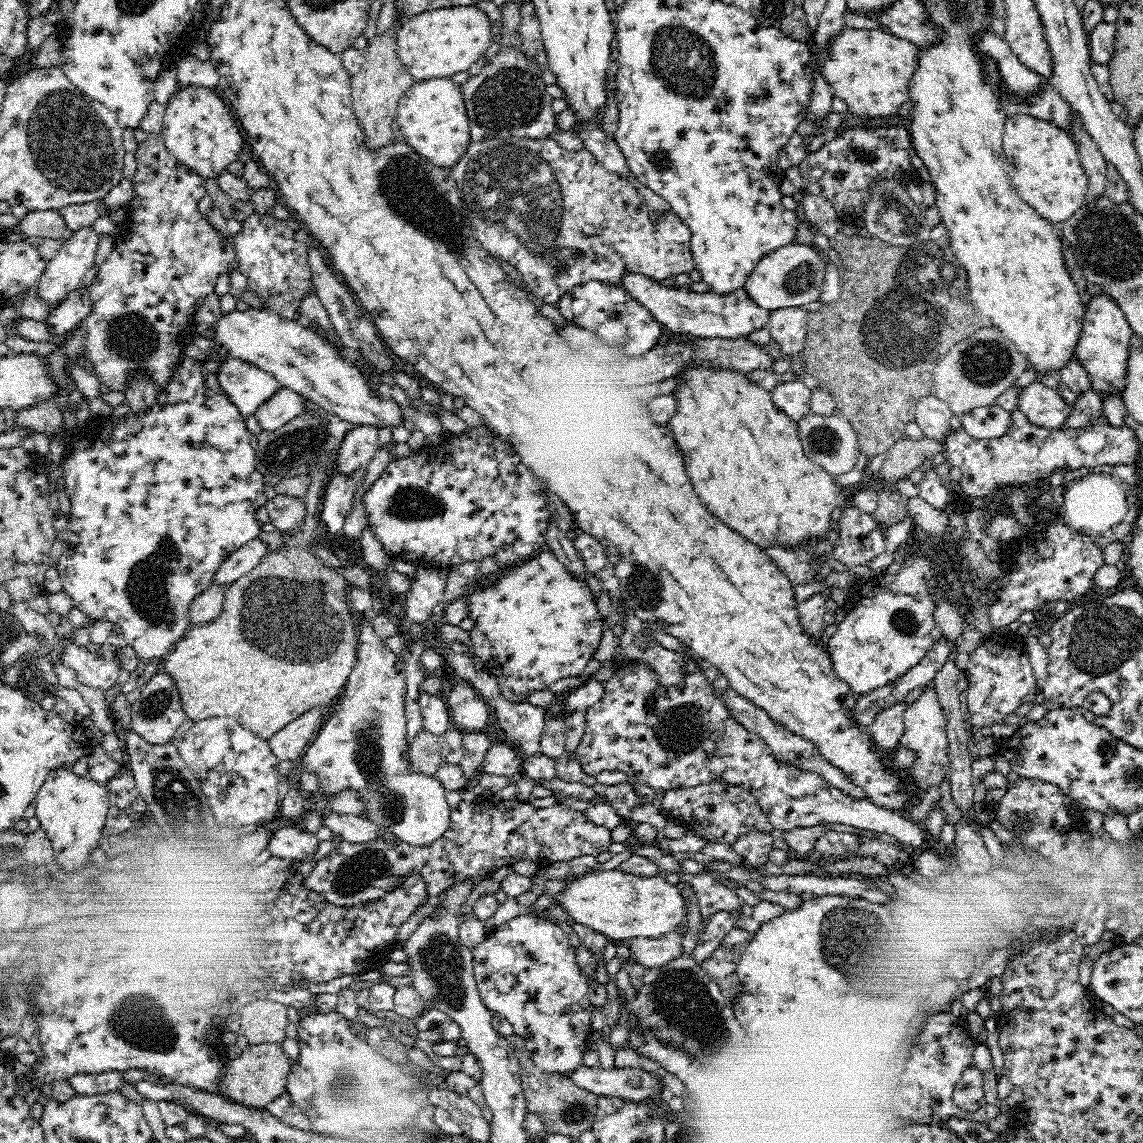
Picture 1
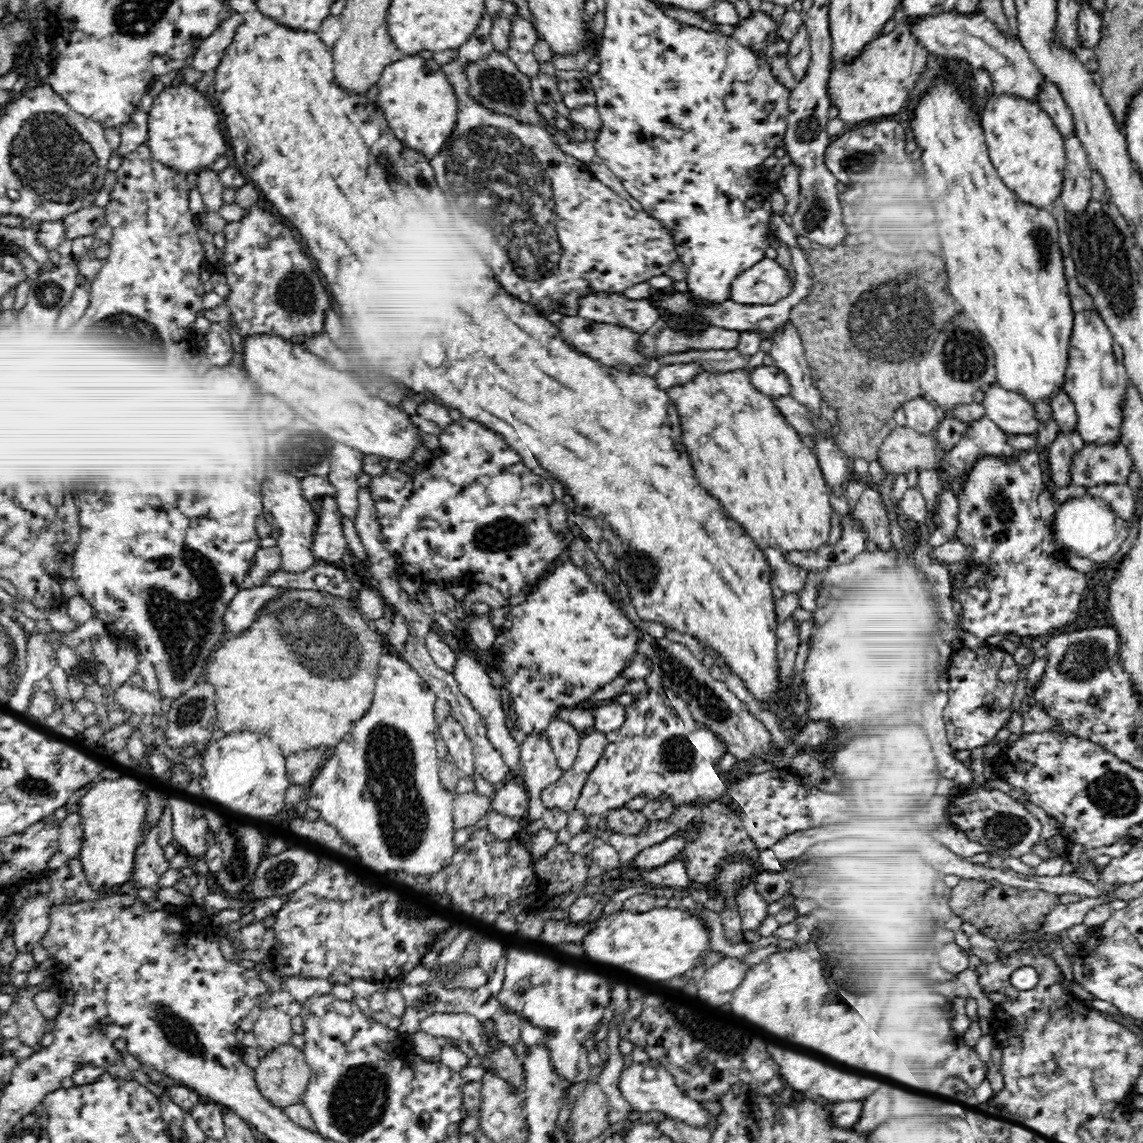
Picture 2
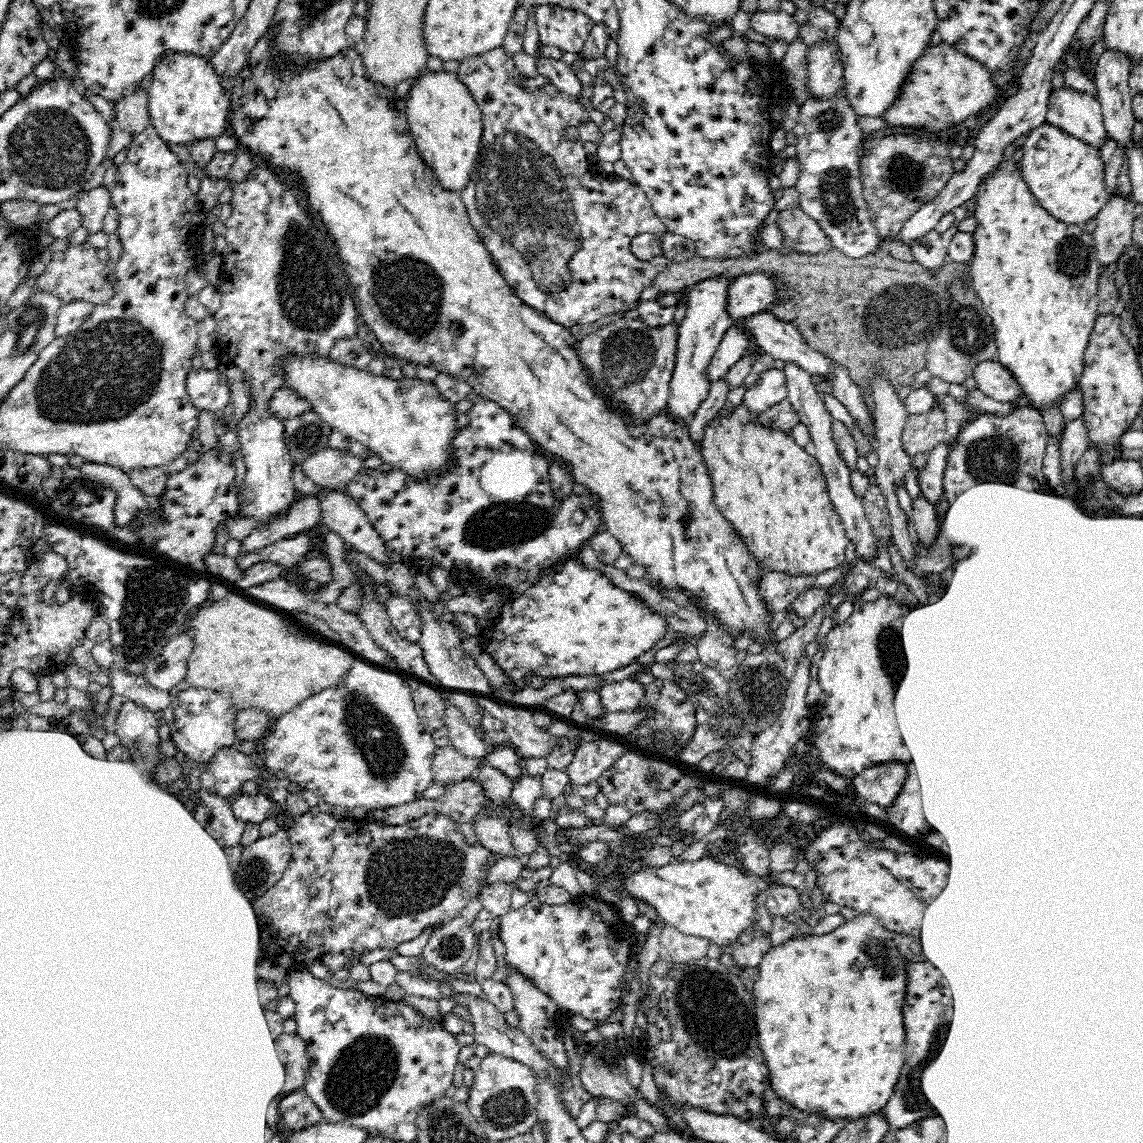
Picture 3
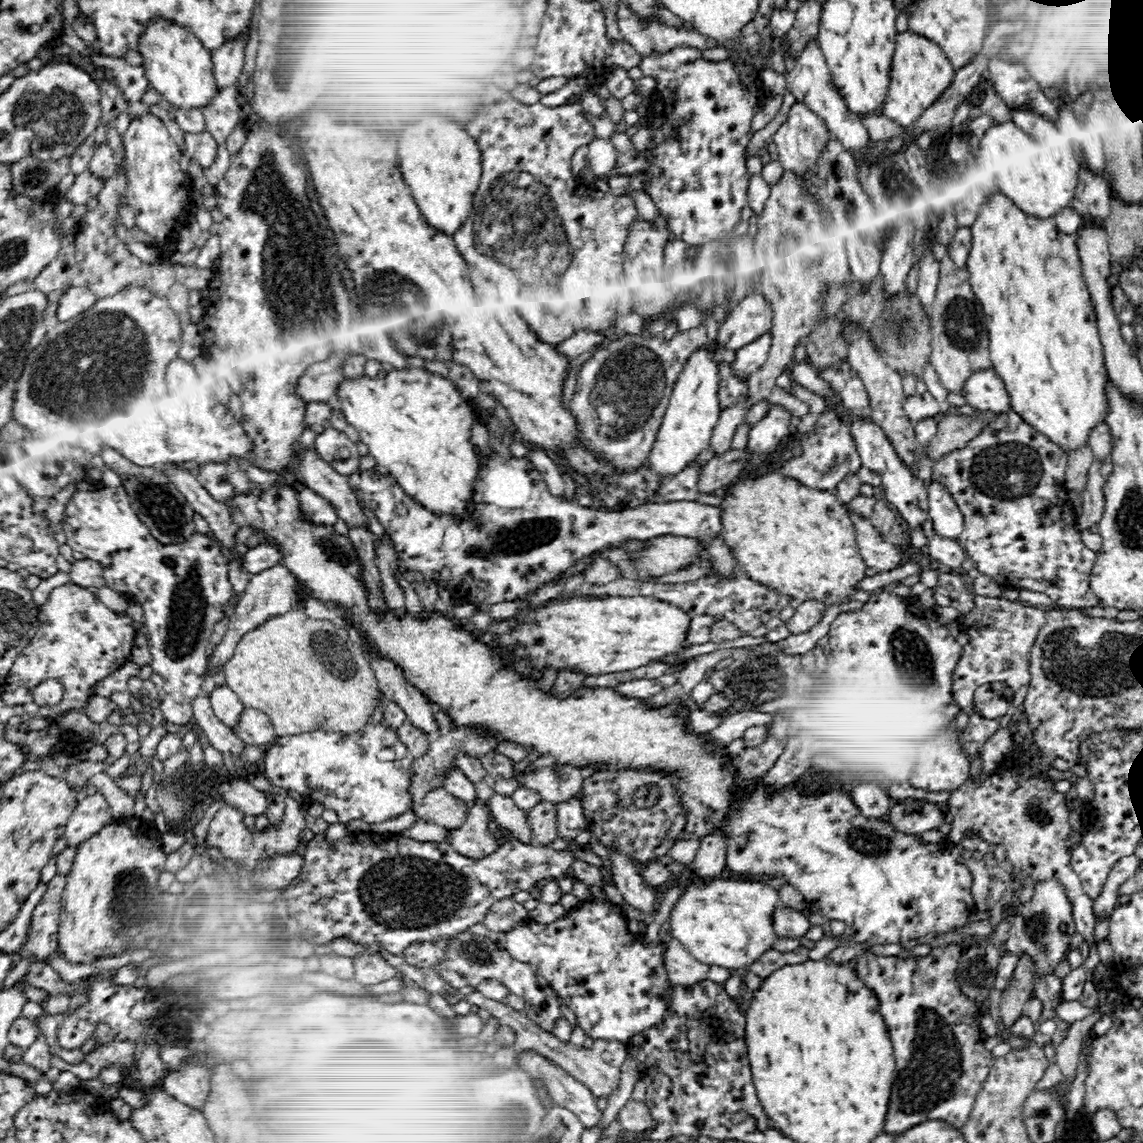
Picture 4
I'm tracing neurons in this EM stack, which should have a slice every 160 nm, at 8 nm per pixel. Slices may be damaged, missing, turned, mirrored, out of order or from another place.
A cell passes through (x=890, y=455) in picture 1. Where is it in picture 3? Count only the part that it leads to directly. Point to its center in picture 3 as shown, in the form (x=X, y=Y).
(x=919, y=435)

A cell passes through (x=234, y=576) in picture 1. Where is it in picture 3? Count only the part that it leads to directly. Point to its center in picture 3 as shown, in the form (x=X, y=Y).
(x=305, y=516)

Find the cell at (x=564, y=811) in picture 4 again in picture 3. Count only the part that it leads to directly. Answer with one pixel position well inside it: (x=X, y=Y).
(x=672, y=719)

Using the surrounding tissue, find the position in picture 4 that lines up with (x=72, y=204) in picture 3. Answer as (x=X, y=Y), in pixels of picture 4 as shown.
(x=79, y=178)

